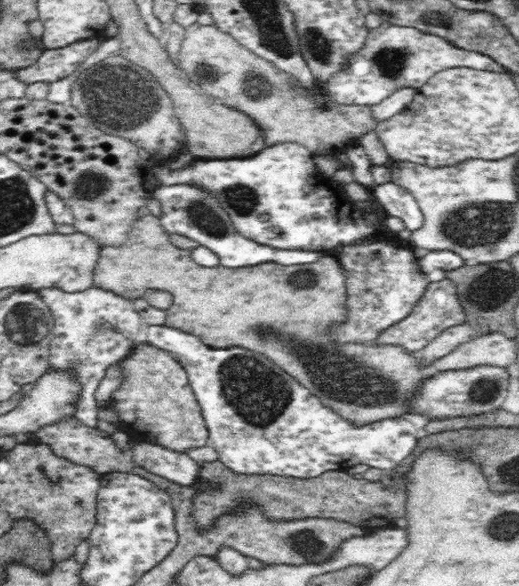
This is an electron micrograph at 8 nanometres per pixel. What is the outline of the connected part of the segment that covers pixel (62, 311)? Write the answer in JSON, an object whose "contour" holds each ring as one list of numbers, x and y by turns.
{"contour":[[43,288,37,294,55,316,55,338,49,346,49,366,51,370,73,370,77,374,81,396,75,404,75,418,81,420,83,426,99,430,99,422,103,420,99,420,101,406,95,400,95,392,99,388,99,382,105,378,107,368,121,362,129,354,135,342,141,314,137,314,133,302,101,288,89,288,71,294,59,288]]}

